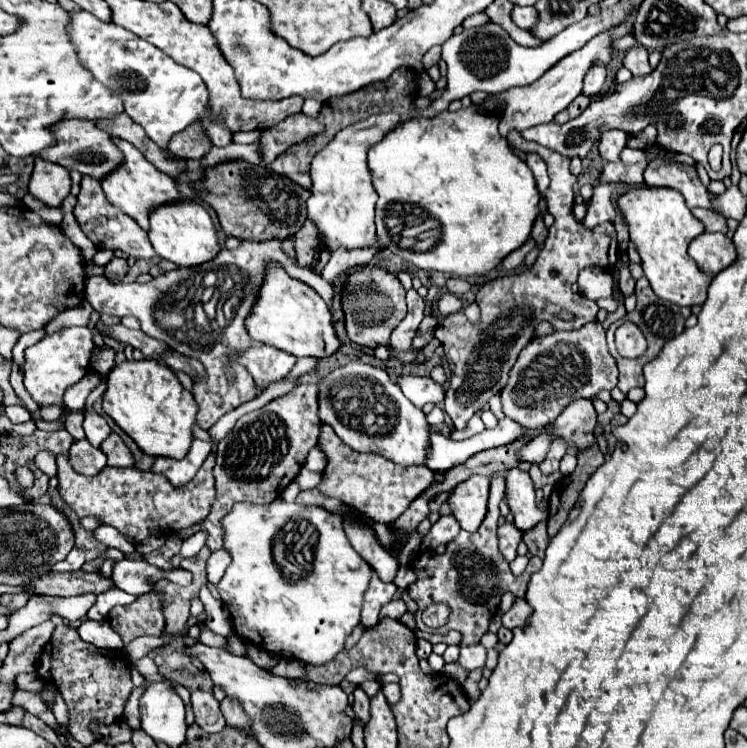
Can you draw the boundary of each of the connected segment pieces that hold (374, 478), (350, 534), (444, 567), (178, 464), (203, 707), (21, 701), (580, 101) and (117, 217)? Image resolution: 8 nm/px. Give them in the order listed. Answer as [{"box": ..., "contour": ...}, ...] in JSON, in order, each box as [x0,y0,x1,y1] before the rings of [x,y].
[{"box":[319,424,435,522],"contour":[[[329,424],[321,426],[319,434],[319,448],[327,456],[327,466],[323,470],[323,478],[319,482],[319,492],[337,498],[341,502],[347,502],[355,506],[357,510],[363,510],[365,514],[377,518],[379,522],[393,522],[397,520],[409,504],[431,486],[435,474],[427,466],[395,466],[393,462],[387,462],[383,456],[375,454],[359,454],[345,446],[339,436],[333,432]]]},{"box":[345,516,399,582],"contour":[[[353,516],[351,518],[345,518],[345,532],[347,532],[347,538],[349,542],[353,544],[353,548],[369,562],[371,568],[375,568],[377,576],[383,580],[383,582],[393,582],[395,576],[397,576],[397,570],[399,570],[399,564],[397,560],[377,542],[377,538],[373,536],[373,532],[357,522]]]},{"box":[409,472,541,646],"contour":[[[495,472],[491,476],[491,490],[489,490],[489,506],[487,516],[477,532],[465,532],[461,530],[459,536],[447,544],[445,554],[431,554],[423,552],[419,556],[419,562],[413,562],[413,570],[417,572],[417,582],[409,584],[411,598],[419,604],[415,616],[417,616],[417,628],[431,632],[431,634],[447,634],[449,624],[441,628],[425,628],[421,624],[421,612],[435,602],[443,602],[451,608],[449,622],[457,620],[455,626],[461,632],[461,644],[459,646],[473,646],[481,640],[481,636],[487,632],[489,620],[497,612],[497,604],[501,602],[501,596],[505,592],[513,592],[515,596],[523,598],[527,590],[529,576],[541,568],[541,558],[535,558],[535,564],[529,564],[527,570],[521,576],[513,576],[509,570],[509,564],[503,560],[503,556],[497,550],[497,518],[499,518],[499,502],[503,500],[503,486],[505,478]]]},{"box":[151,438,211,486],"contour":[[[193,438],[191,448],[189,448],[185,458],[175,460],[175,458],[159,456],[159,458],[155,458],[155,464],[153,464],[151,470],[153,472],[161,472],[163,476],[167,476],[173,486],[183,486],[201,468],[201,464],[209,456],[209,452],[211,452],[211,444],[209,442]]]},{"box":[191,690,225,732],"contour":[[[197,690],[191,692],[191,708],[195,712],[195,722],[205,732],[219,732],[225,728],[225,718],[219,710],[219,702],[212,692]]]},{"box":[13,690,57,728],"contour":[[[17,690],[17,692],[15,692],[15,702],[13,702],[13,706],[23,706],[27,712],[31,712],[31,714],[43,718],[47,724],[51,724],[51,728],[55,728],[55,724],[57,724],[57,720],[55,720],[55,716],[53,716],[51,708],[45,706],[43,700],[41,700],[39,696],[31,694],[31,692]]]},{"box":[555,94,589,122],"contour":[[[585,94],[577,96],[577,98],[575,98],[575,100],[565,108],[565,110],[561,110],[561,112],[555,116],[555,122],[567,122],[567,120],[579,116],[579,114],[587,108],[587,104],[589,104],[589,98],[587,98]]]},{"box":[73,176,155,260],"contour":[[[83,176],[83,182],[81,182],[81,192],[77,196],[77,204],[75,204],[75,210],[73,210],[77,222],[81,224],[83,232],[87,234],[87,238],[97,246],[97,248],[105,248],[105,250],[123,250],[127,252],[129,256],[133,258],[145,258],[145,260],[151,260],[155,256],[155,250],[147,238],[147,232],[133,220],[129,218],[127,214],[123,214],[121,210],[115,210],[101,186],[99,186],[99,180],[95,178],[87,178]]]}]

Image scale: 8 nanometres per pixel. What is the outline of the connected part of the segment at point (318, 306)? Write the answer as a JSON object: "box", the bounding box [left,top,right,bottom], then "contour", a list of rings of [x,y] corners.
{"box":[245,262,339,358],"contour":[[[269,262],[263,284],[245,320],[245,328],[255,342],[271,344],[279,350],[287,350],[295,356],[325,358],[337,352],[339,340],[331,322],[331,312],[323,298],[305,282],[291,278],[279,262]]]}

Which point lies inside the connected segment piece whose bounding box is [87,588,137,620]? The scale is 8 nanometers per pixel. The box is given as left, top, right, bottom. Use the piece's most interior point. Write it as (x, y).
(105, 601)

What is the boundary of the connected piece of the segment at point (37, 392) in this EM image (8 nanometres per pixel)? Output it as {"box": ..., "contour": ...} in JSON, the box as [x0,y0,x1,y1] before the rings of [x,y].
{"box":[25,326,93,410],"contour":[[[71,326],[63,328],[51,336],[45,336],[37,344],[25,350],[25,388],[31,394],[31,398],[41,406],[57,406],[65,410],[63,404],[63,394],[65,390],[79,382],[89,366],[89,356],[93,350],[93,338],[89,328],[85,326]]]}

